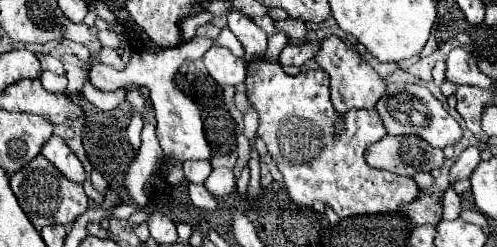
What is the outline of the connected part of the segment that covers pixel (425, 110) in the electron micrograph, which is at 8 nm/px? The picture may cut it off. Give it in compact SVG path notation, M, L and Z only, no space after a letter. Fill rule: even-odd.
M389 83L385 95L377 101L375 109L387 129L387 135L417 135L439 149L455 145L461 139L459 123L445 111L441 101L437 101L433 93L423 85Z

